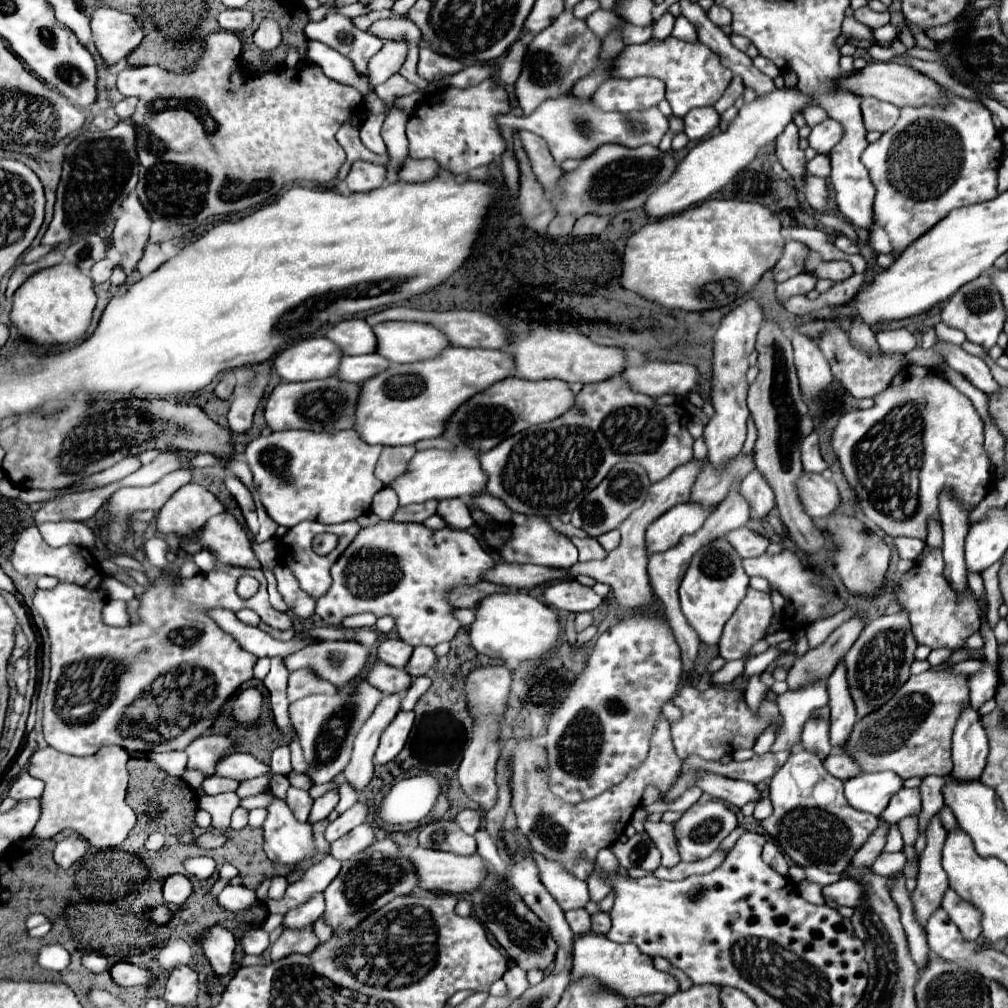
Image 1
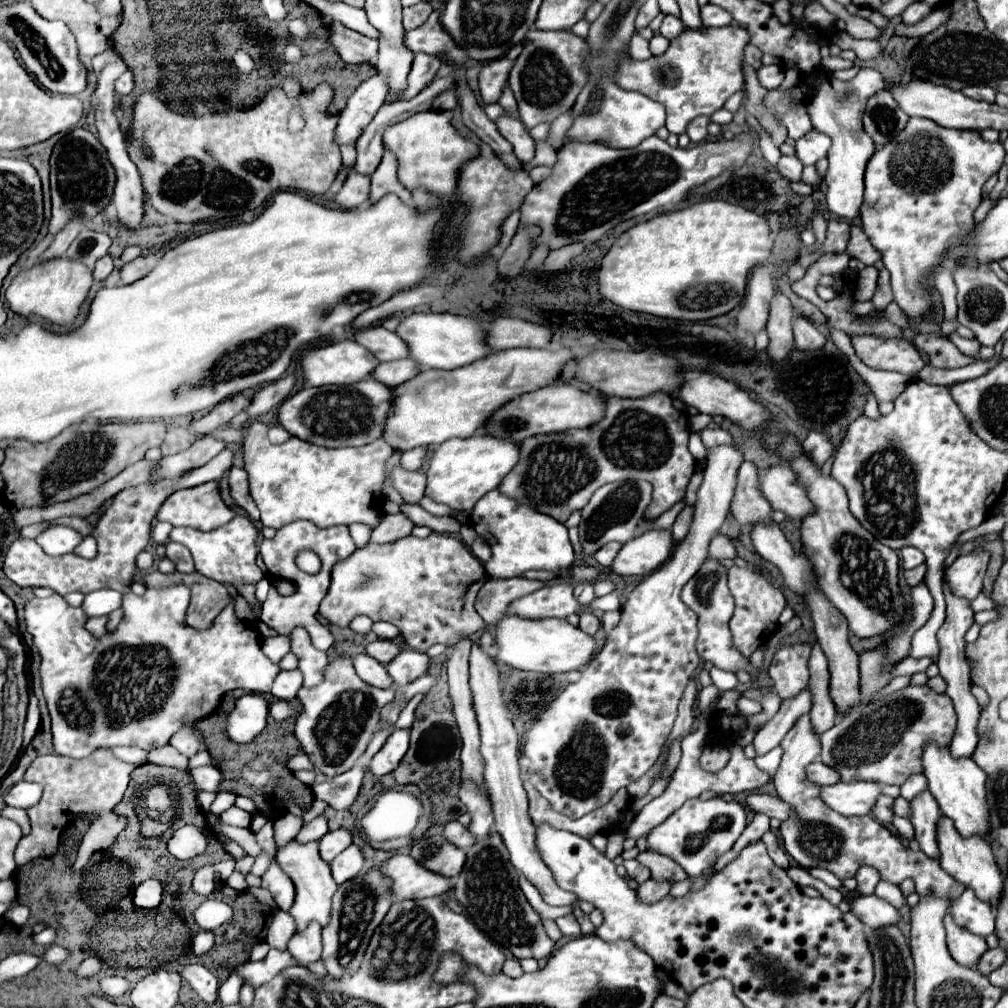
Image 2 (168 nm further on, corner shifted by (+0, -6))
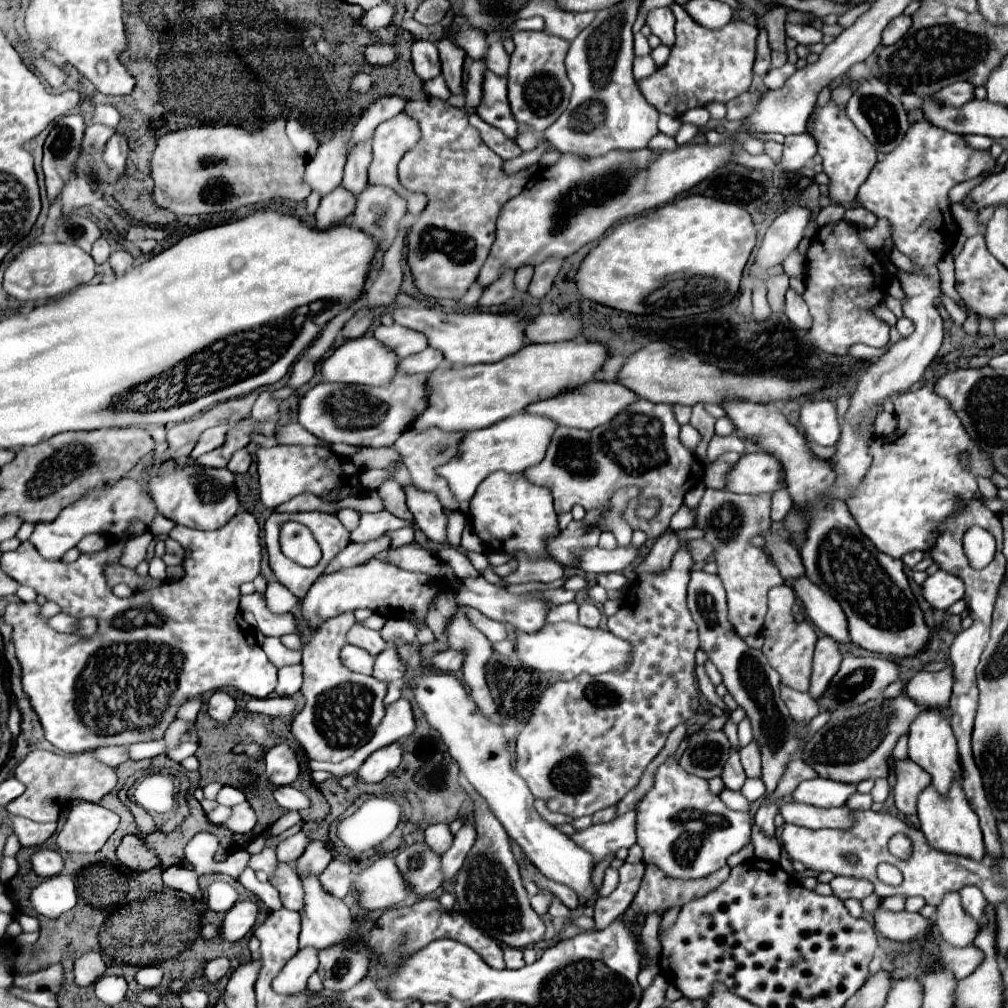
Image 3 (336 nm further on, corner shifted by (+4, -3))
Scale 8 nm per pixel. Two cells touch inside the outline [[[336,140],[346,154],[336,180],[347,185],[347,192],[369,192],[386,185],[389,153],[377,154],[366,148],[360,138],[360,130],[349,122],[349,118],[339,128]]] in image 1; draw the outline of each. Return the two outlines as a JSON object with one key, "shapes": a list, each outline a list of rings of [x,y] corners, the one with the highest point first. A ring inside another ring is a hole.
{"shapes":[[[[349,118],[339,128],[336,140],[338,140],[346,154],[345,163],[336,174],[337,182],[343,183],[353,163],[359,160],[380,165],[386,165],[390,162],[389,153],[377,154],[363,145],[363,141],[360,138],[360,130],[349,122]]],[[[359,160],[353,163],[343,184],[347,192],[369,192],[386,185],[387,174],[386,165]]]]}

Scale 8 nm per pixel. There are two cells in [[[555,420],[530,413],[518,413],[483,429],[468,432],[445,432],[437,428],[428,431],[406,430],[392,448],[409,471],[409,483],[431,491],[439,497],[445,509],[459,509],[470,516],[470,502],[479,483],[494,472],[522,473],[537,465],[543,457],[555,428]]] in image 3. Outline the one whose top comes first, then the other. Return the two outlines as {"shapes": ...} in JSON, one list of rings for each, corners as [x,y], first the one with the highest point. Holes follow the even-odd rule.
{"shapes":[[[[518,413],[495,422],[483,429],[464,432],[458,443],[456,454],[450,461],[439,465],[436,472],[445,479],[459,510],[470,516],[470,502],[479,483],[494,472],[522,473],[532,465],[537,465],[543,457],[555,428],[555,420],[530,413]]],[[[437,428],[422,432],[406,430],[392,445],[392,448],[395,448],[400,460],[402,460],[403,469],[407,467],[407,471],[411,475],[411,479],[408,478],[409,483],[419,489],[434,492],[439,497],[443,507],[448,510],[458,509],[459,505],[455,500],[455,496],[452,495],[446,480],[440,477],[436,472],[436,468],[453,458],[462,435],[464,435],[464,432],[445,432]]]]}

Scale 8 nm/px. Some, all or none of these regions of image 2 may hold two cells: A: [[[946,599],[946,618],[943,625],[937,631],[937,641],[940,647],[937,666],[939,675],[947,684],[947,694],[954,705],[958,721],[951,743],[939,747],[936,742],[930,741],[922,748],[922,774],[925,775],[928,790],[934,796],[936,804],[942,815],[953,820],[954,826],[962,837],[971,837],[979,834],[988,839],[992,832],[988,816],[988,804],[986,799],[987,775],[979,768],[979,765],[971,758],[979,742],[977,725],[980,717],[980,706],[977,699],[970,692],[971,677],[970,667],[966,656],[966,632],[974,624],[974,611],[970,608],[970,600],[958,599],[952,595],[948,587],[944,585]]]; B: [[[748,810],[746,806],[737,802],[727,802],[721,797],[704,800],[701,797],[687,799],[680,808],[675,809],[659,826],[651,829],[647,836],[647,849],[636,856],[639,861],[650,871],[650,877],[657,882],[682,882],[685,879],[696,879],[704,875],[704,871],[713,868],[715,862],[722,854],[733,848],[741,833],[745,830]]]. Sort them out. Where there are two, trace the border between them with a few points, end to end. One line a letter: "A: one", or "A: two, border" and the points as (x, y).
A: two, border (948, 745), (949, 751), (955, 757), (970, 757)
B: two, border (646, 850), (655, 851), (672, 859), (689, 877)

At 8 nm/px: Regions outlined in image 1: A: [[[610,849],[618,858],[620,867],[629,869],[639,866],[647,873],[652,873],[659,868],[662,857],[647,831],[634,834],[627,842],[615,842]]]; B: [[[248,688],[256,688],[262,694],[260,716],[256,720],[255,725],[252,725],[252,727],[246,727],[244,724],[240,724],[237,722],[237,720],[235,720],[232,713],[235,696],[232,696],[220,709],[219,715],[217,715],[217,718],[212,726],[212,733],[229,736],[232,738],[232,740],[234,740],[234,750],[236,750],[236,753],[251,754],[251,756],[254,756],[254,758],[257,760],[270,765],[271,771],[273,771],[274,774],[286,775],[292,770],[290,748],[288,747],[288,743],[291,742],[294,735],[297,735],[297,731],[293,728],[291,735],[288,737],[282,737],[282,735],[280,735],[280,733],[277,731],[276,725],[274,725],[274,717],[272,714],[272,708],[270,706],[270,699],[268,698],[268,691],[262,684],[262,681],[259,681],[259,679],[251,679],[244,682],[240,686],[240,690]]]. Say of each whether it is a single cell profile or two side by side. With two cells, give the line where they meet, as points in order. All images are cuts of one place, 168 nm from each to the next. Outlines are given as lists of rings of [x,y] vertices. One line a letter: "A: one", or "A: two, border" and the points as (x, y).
A: one
B: two, border (287, 745), (280, 744), (271, 753), (270, 764)

